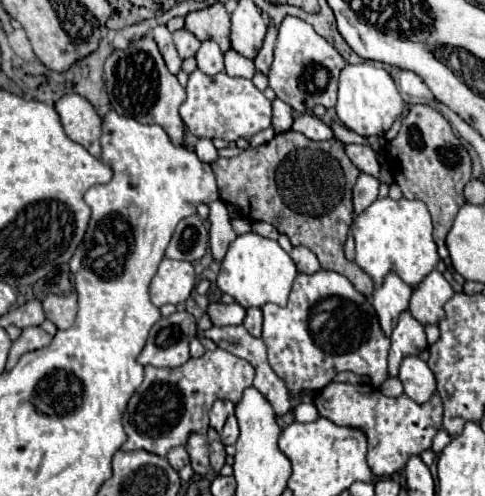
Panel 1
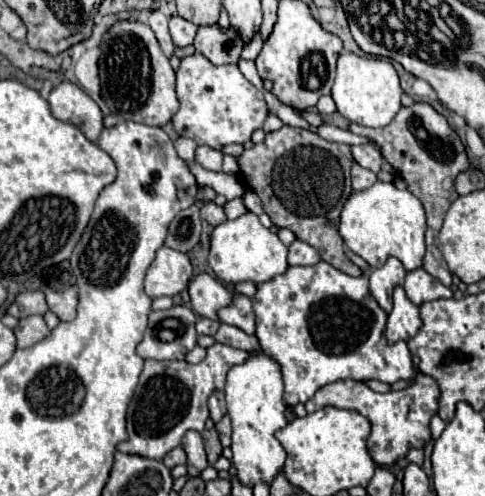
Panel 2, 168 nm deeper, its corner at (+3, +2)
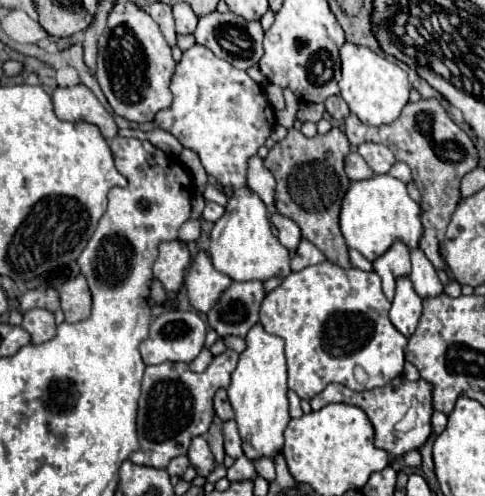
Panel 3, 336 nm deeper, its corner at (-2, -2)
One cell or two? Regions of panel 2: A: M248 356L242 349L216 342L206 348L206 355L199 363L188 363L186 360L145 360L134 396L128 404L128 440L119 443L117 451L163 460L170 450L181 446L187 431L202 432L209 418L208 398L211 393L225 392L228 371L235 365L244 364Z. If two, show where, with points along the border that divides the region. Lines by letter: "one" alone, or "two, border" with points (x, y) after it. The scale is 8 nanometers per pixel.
A: one

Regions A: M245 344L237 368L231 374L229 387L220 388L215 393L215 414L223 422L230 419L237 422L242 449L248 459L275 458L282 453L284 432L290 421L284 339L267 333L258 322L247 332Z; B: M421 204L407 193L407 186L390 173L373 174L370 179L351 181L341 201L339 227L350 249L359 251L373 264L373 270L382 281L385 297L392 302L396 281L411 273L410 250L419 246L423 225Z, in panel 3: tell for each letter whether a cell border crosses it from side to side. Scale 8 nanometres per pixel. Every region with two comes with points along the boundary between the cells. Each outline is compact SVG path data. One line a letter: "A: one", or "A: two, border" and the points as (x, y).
A: two, border (226, 388), (227, 398), (234, 418)
B: two, border (409, 250), (398, 239), (371, 261)

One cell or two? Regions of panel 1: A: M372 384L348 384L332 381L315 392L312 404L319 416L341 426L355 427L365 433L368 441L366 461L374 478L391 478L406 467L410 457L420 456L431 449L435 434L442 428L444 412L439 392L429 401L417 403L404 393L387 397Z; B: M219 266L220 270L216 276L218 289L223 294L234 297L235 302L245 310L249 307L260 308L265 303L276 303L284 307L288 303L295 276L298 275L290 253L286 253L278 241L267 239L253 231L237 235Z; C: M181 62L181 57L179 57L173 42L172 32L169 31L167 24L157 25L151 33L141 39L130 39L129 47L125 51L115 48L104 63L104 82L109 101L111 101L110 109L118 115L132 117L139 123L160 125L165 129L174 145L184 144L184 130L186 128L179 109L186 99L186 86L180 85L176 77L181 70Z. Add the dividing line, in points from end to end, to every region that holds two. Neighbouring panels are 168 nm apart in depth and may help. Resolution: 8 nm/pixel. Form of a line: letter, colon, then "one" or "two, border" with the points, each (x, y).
A: one
B: one
C: two, border (151, 33), (164, 63), (175, 76)

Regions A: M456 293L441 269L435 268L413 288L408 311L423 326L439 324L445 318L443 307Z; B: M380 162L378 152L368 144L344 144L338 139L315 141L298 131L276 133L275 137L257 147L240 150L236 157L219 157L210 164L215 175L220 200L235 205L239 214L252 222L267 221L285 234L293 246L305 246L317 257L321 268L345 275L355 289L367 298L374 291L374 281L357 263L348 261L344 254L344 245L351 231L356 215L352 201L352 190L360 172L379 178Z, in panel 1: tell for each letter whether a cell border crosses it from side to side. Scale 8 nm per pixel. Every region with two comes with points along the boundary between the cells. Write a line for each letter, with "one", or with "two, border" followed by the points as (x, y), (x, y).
A: one
B: two, border (346, 144), (344, 151), (360, 171)

